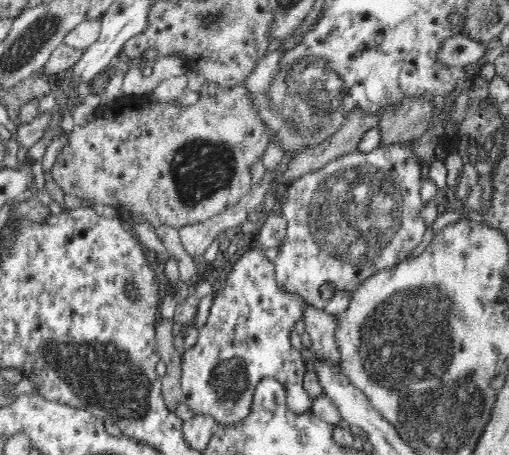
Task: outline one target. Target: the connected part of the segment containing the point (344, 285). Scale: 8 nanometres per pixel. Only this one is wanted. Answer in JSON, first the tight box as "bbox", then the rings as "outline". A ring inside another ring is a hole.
{"bbox":[273,141,426,315],"outline":[[[412,141],[380,144],[370,154],[357,150],[342,155],[287,186],[287,196],[284,203],[280,204],[287,230],[273,261],[280,289],[298,294],[306,304],[330,315],[340,315],[346,311],[355,289],[366,278],[392,268],[420,245],[426,231],[421,216],[423,203],[420,200],[420,185],[424,181],[426,166],[412,154],[411,144]],[[323,283],[334,283],[337,287],[333,298],[321,298],[318,289]]]}

